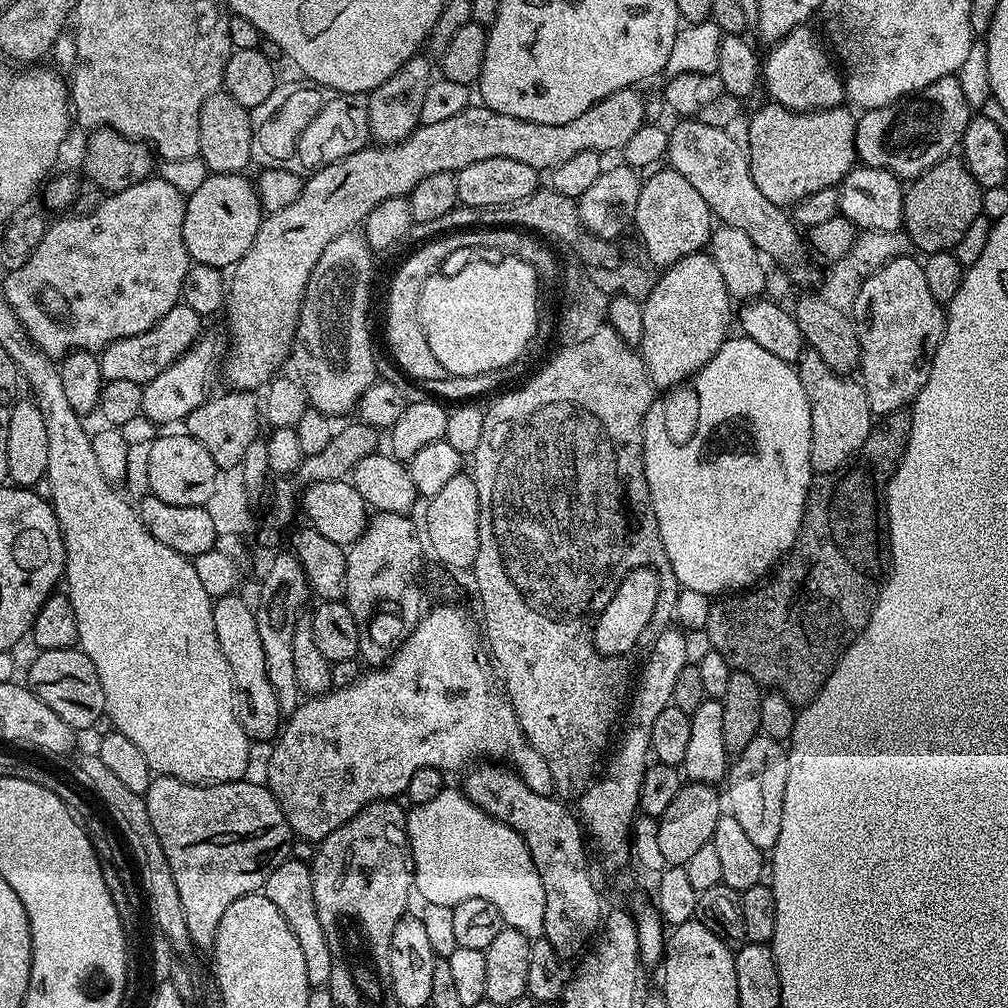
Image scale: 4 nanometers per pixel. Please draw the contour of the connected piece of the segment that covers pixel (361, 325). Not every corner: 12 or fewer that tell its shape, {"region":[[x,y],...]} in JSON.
{"region":[[349,230],[310,274],[290,360],[309,405],[378,380],[372,247]]}

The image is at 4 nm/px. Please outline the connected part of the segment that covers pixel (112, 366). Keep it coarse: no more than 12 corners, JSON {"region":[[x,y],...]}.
{"region":[[181,302],[99,353],[105,381],[149,384],[202,335]]}

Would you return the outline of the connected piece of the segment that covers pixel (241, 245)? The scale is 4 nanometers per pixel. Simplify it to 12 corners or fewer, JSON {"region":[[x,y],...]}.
{"region":[[209,174],[187,193],[182,234],[195,263],[231,269],[262,209],[255,183]]}

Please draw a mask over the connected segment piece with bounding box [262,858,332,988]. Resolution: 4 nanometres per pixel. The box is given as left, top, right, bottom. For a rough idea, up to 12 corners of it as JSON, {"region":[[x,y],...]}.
{"region":[[286,859],[262,894],[294,930],[306,978],[330,978],[330,946],[318,922],[311,867]]}

